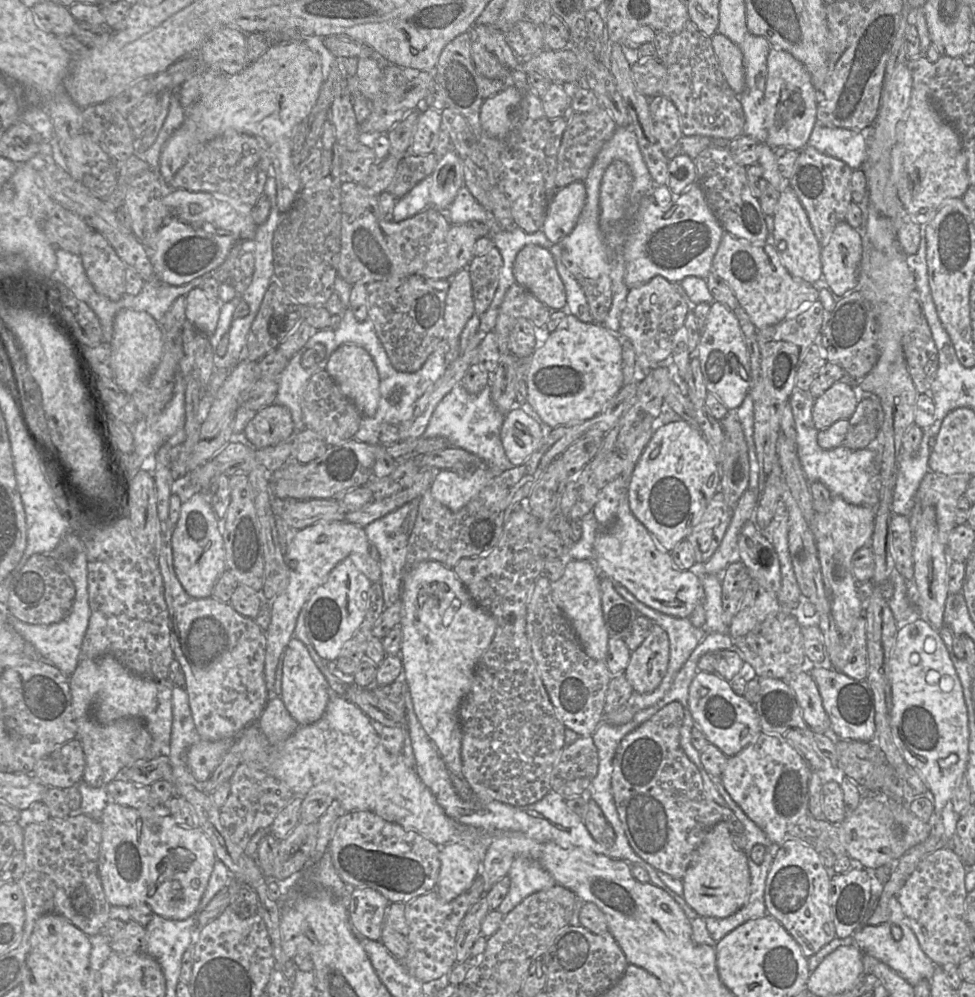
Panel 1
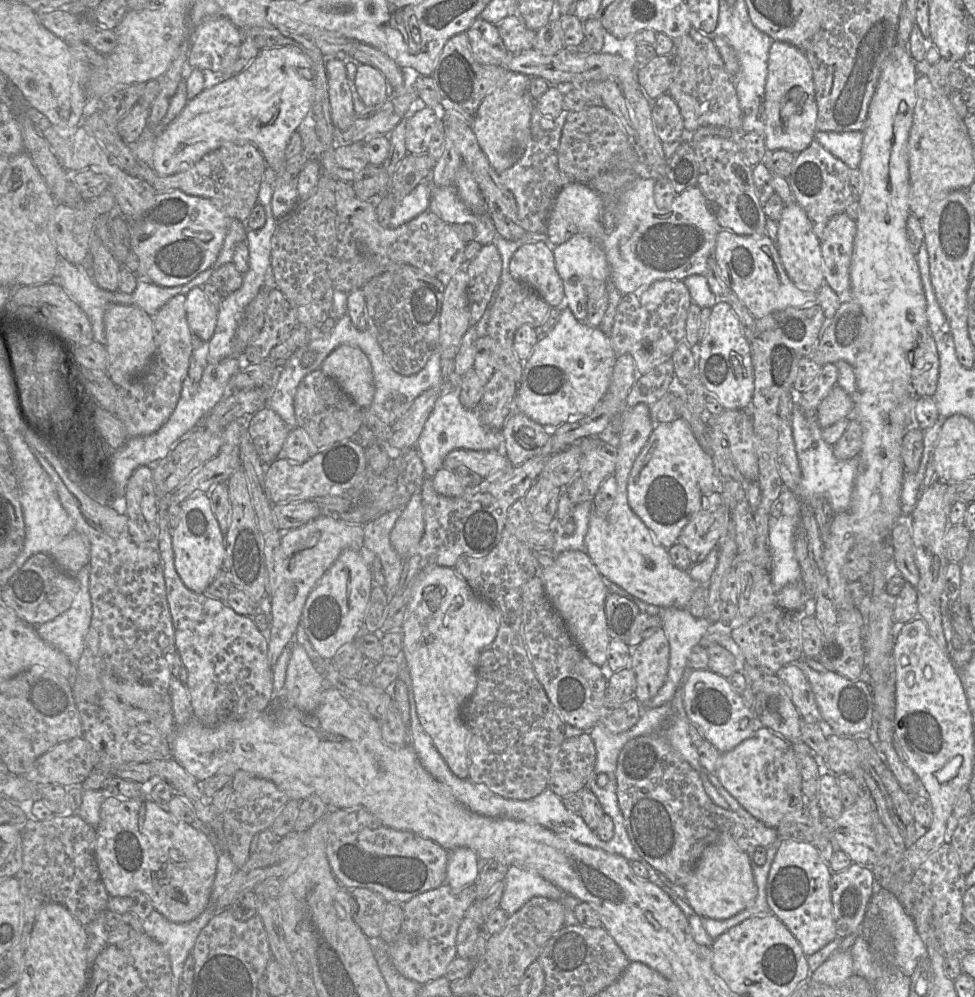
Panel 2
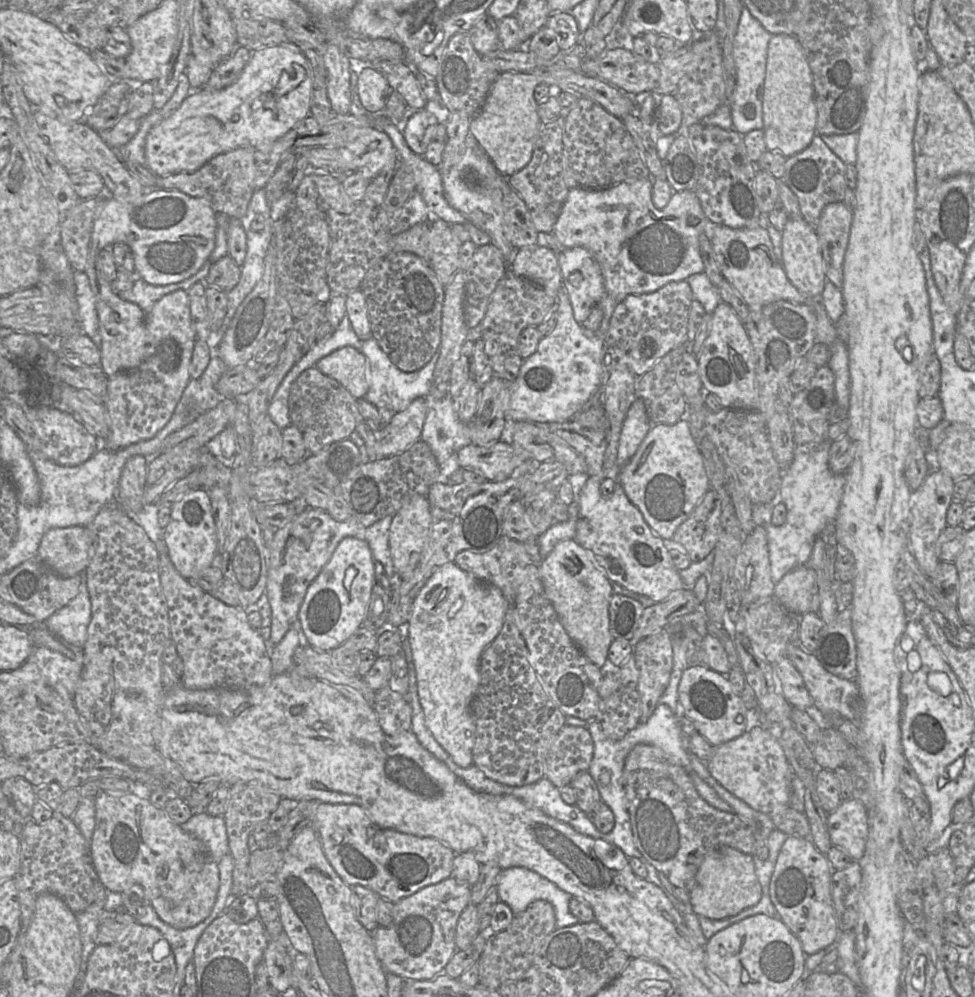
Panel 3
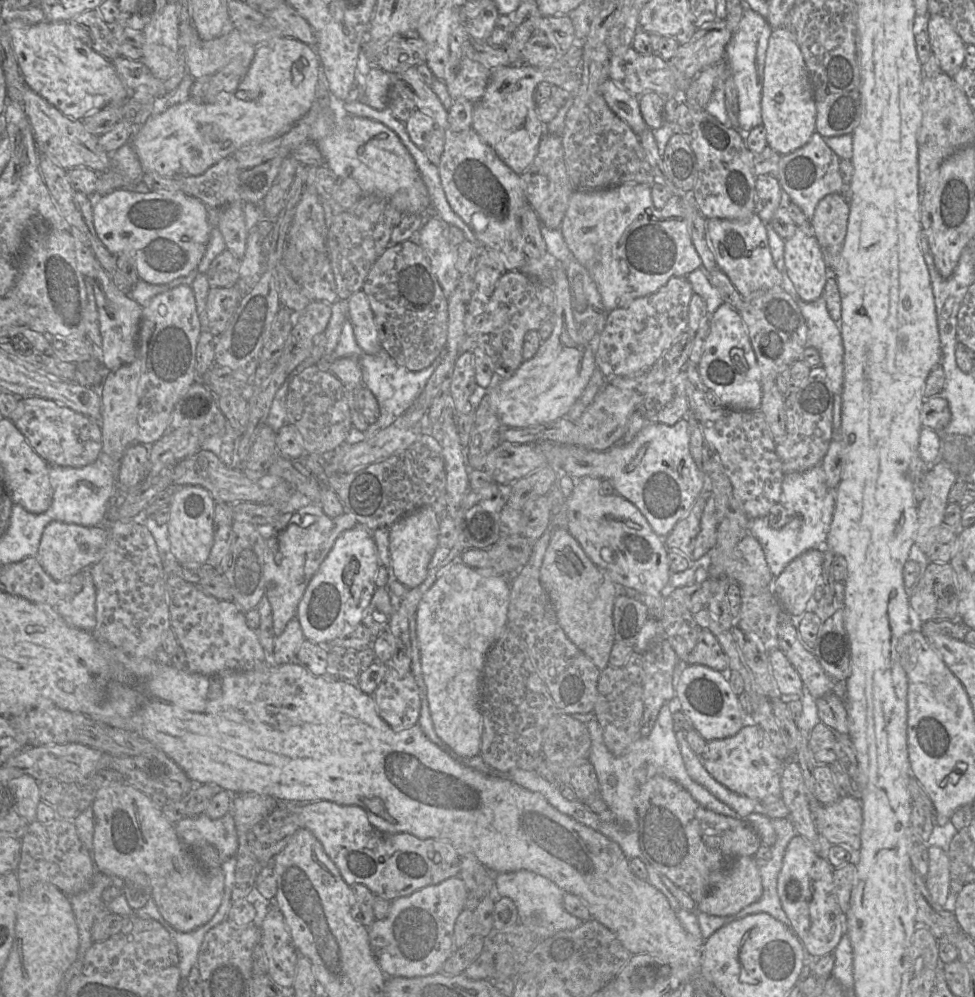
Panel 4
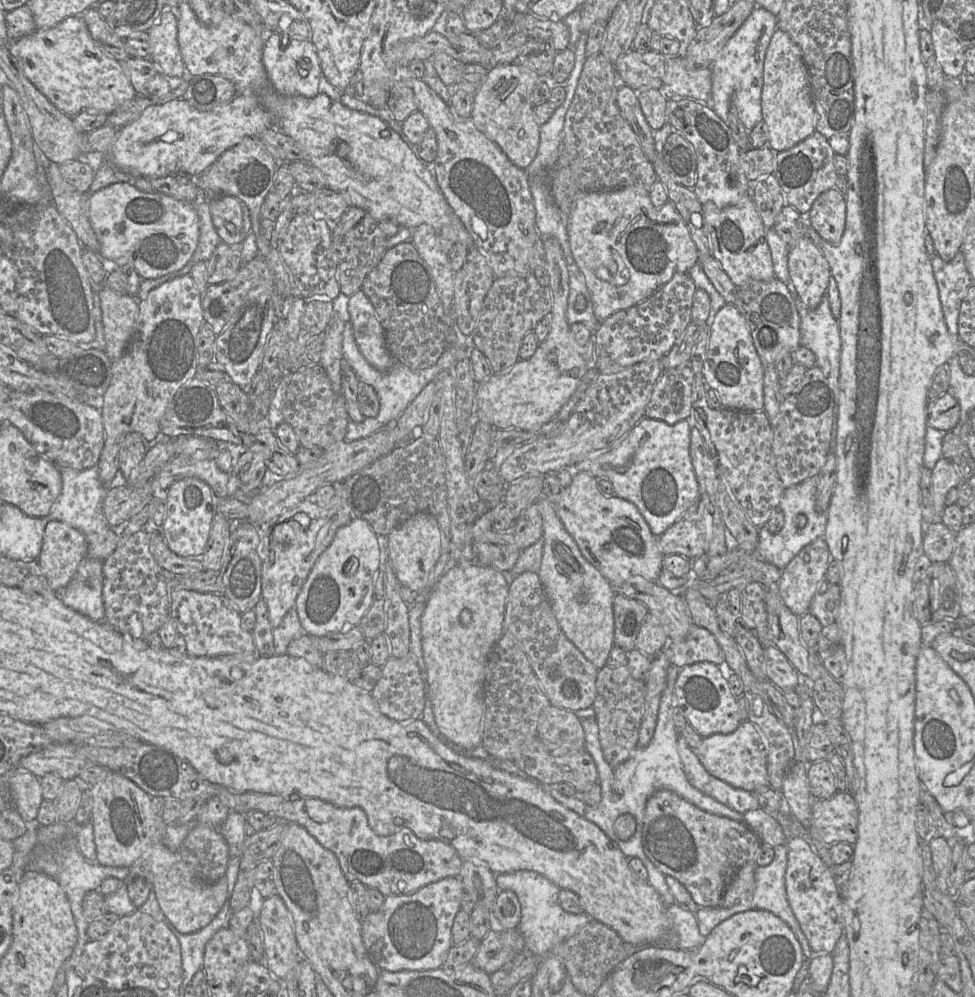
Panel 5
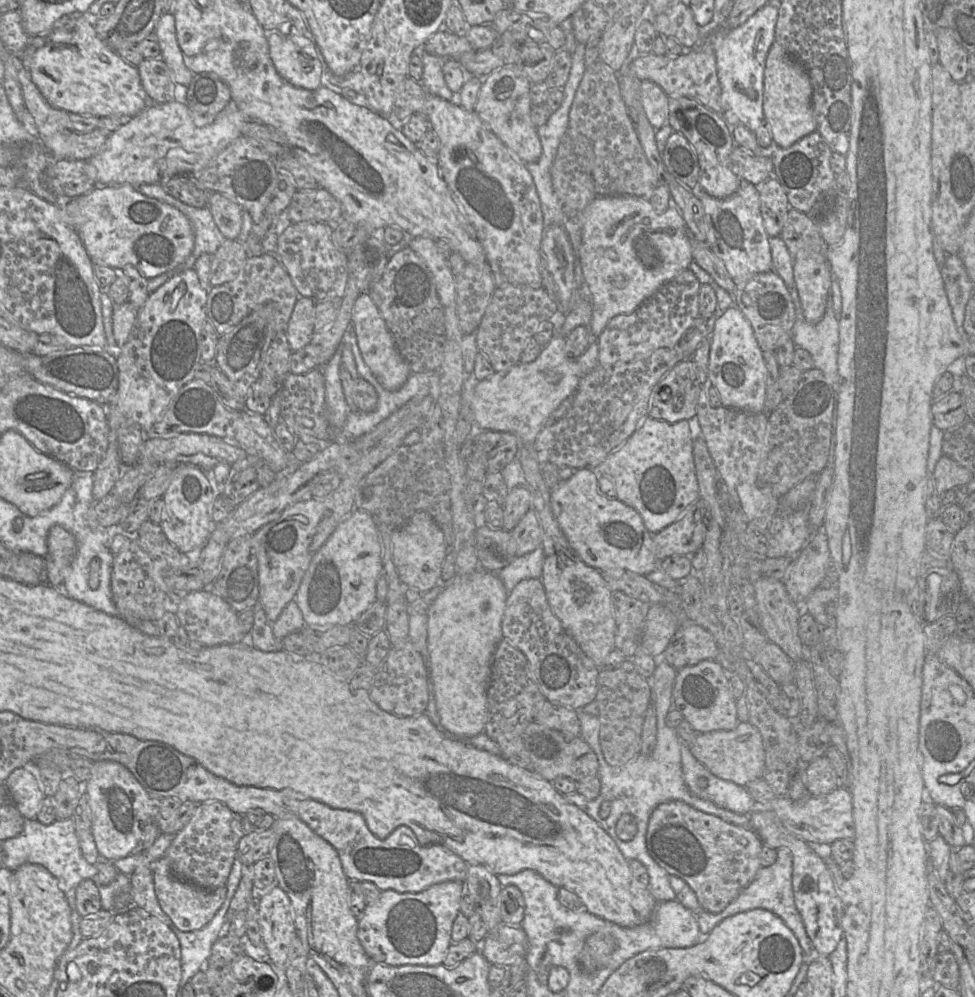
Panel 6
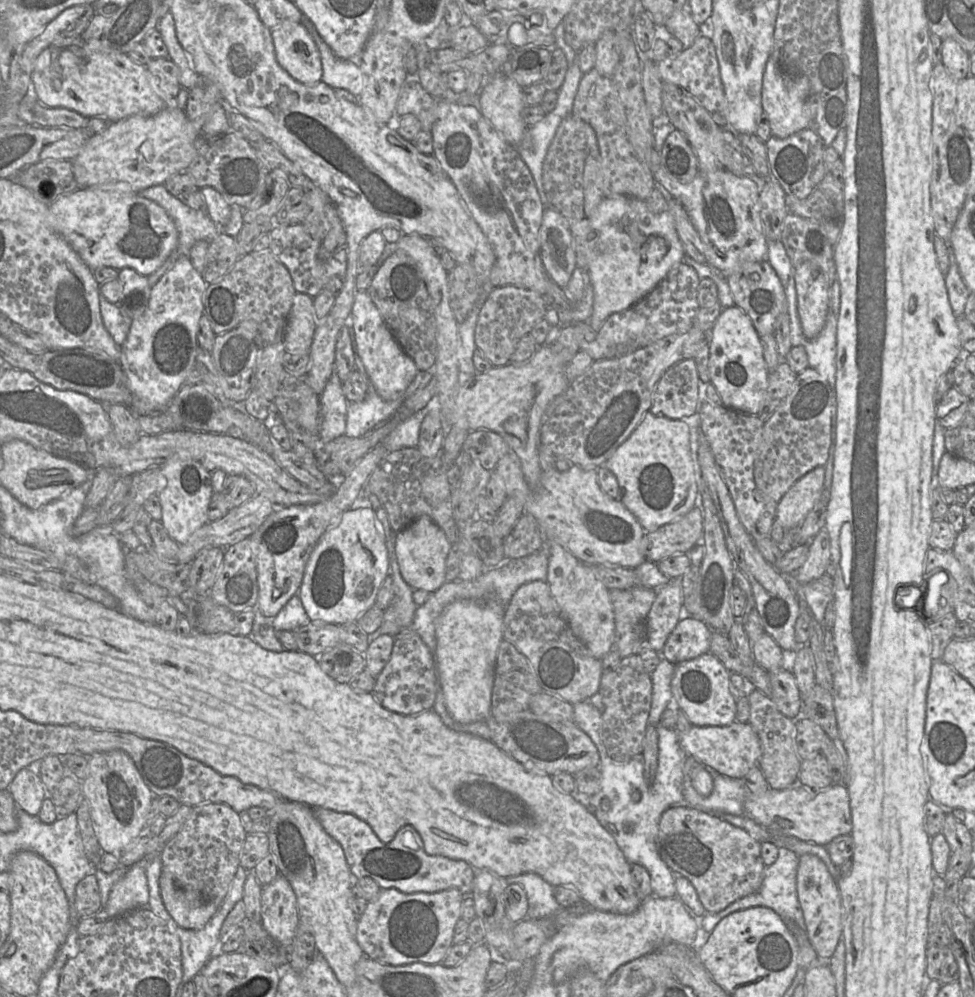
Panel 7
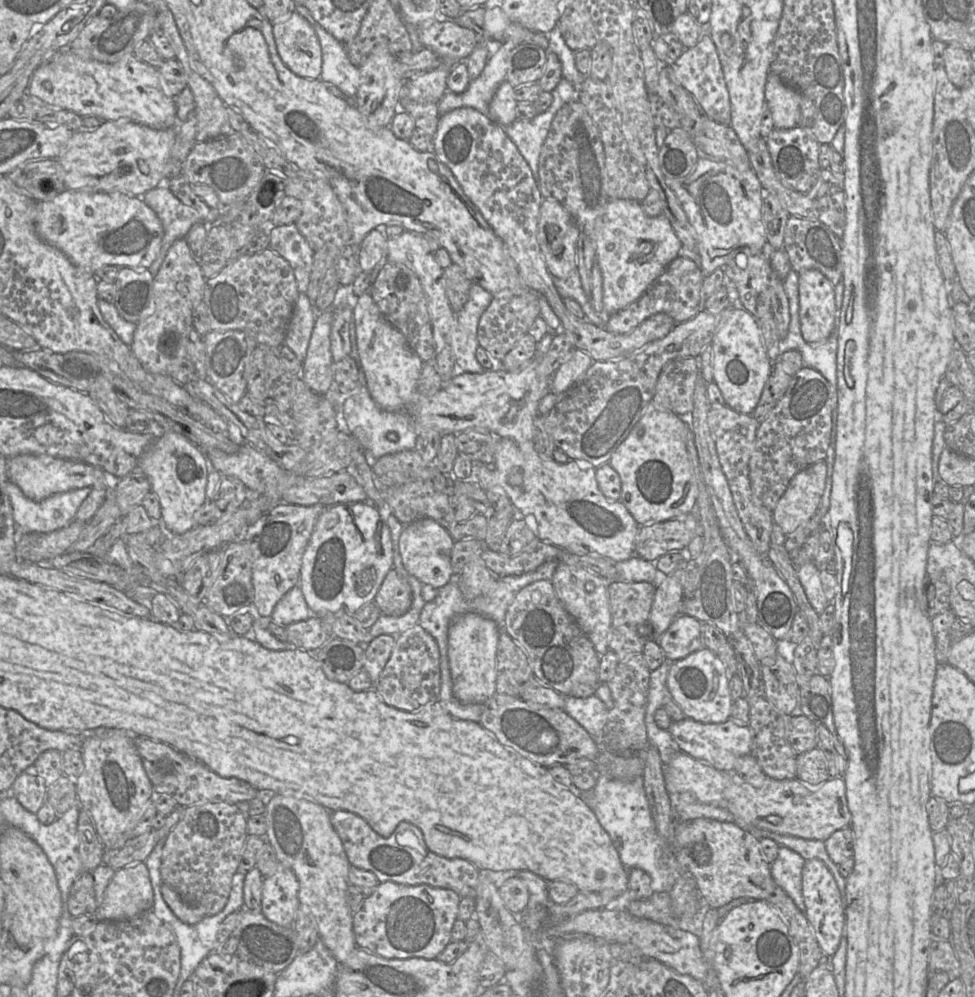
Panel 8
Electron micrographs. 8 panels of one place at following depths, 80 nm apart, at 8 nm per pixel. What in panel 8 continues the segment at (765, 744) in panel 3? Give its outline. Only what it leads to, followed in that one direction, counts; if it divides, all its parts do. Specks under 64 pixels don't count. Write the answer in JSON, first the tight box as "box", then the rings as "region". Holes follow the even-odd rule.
{"box":[668,717,753,771],"region":[[[686,717],[678,722],[672,721],[668,732],[682,752],[700,762],[708,762],[709,765],[720,771],[733,771],[740,757],[753,753],[753,739],[750,726],[739,726],[730,719],[723,723],[701,723]]]}

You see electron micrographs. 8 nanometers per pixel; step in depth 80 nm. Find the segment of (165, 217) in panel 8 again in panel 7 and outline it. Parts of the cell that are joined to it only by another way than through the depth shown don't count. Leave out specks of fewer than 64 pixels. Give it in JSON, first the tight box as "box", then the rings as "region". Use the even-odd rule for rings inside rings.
{"box":[139,184,221,287],"region":[[[164,184],[150,186],[139,194],[160,205],[172,218],[178,230],[178,244],[172,254],[148,277],[150,287],[155,285],[180,256],[189,257],[191,247],[199,240],[211,242],[221,231],[207,212],[195,210],[173,196]]]}

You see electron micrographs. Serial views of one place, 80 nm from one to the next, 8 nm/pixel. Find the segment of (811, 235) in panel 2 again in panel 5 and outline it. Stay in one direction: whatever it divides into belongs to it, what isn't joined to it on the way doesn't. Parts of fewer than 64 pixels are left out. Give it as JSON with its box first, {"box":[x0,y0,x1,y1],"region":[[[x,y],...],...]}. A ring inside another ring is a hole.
{"box":[788,237,832,309],"region":[[[808,237],[790,247],[788,271],[802,302],[816,309],[827,293],[832,274],[826,258]]]}

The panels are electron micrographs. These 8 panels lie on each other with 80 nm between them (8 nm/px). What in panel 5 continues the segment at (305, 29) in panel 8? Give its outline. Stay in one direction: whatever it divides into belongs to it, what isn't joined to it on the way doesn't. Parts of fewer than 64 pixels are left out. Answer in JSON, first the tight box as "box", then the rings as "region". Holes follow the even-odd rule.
{"box":[262,32,322,98],"region":[[[268,32],[264,36],[264,46],[262,51],[262,62],[272,87],[285,96],[303,96],[313,98],[319,93],[319,82],[322,74],[320,62],[311,40],[289,39],[286,47],[282,47],[282,38],[276,32]]]}

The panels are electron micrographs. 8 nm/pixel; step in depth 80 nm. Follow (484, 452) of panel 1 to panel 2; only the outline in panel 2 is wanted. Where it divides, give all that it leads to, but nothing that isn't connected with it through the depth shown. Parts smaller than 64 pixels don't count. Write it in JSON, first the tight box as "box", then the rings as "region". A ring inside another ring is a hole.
{"box":[415,388,506,479],"region":[[[447,388],[437,399],[415,446],[422,459],[426,478],[433,479],[436,471],[443,466],[446,456],[455,449],[497,450],[501,455],[506,456],[501,431],[484,427],[480,421],[477,407],[474,409],[463,407],[459,395],[459,388]]]}

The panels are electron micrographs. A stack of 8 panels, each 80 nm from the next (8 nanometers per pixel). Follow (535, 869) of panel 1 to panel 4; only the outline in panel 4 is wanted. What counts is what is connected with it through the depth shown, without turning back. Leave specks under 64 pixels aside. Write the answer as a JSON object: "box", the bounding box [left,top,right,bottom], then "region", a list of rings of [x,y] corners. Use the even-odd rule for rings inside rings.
{"box":[494,870,583,941],"region":[[[528,870],[494,874],[495,895],[510,898],[518,912],[519,921],[537,936],[539,941],[562,930],[579,927],[583,921],[568,913],[563,906],[565,892],[549,879]]]}

